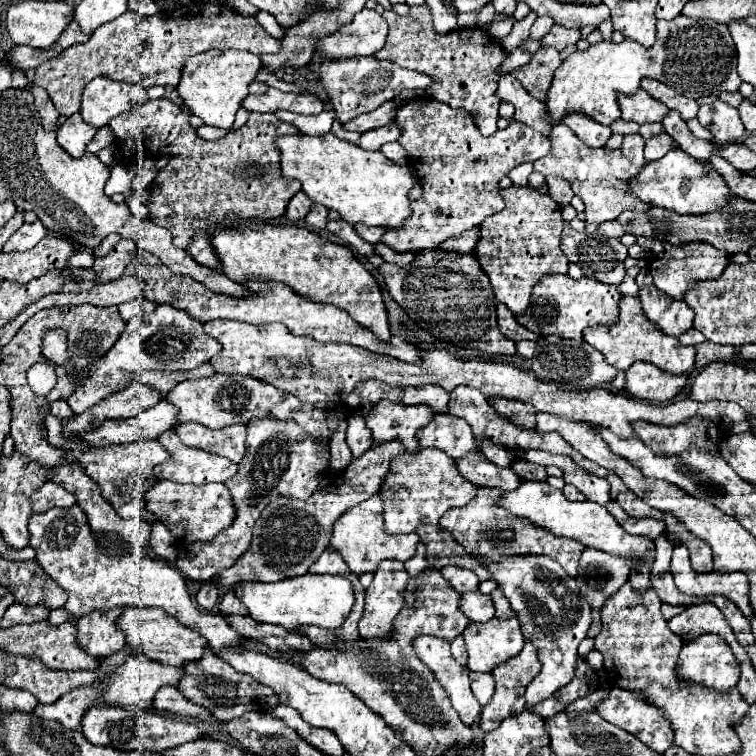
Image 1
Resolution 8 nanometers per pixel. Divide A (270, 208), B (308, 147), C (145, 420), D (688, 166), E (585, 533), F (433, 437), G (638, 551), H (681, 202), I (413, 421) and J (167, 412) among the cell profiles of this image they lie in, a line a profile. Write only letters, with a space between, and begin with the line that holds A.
A
B
C J
D H
E G
F
I

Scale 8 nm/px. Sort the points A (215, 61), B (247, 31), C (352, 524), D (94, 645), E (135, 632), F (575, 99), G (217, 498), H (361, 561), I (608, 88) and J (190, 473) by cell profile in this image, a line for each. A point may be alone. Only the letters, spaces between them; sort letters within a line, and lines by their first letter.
A
B
C H
D
E
F I
G
J

